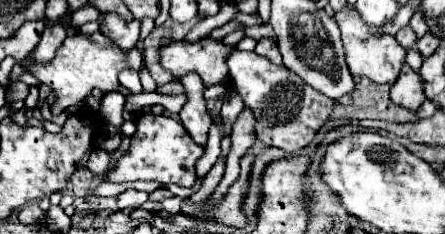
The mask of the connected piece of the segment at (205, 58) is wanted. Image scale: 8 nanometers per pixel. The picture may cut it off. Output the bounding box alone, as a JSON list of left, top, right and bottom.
[160,38,236,86]

